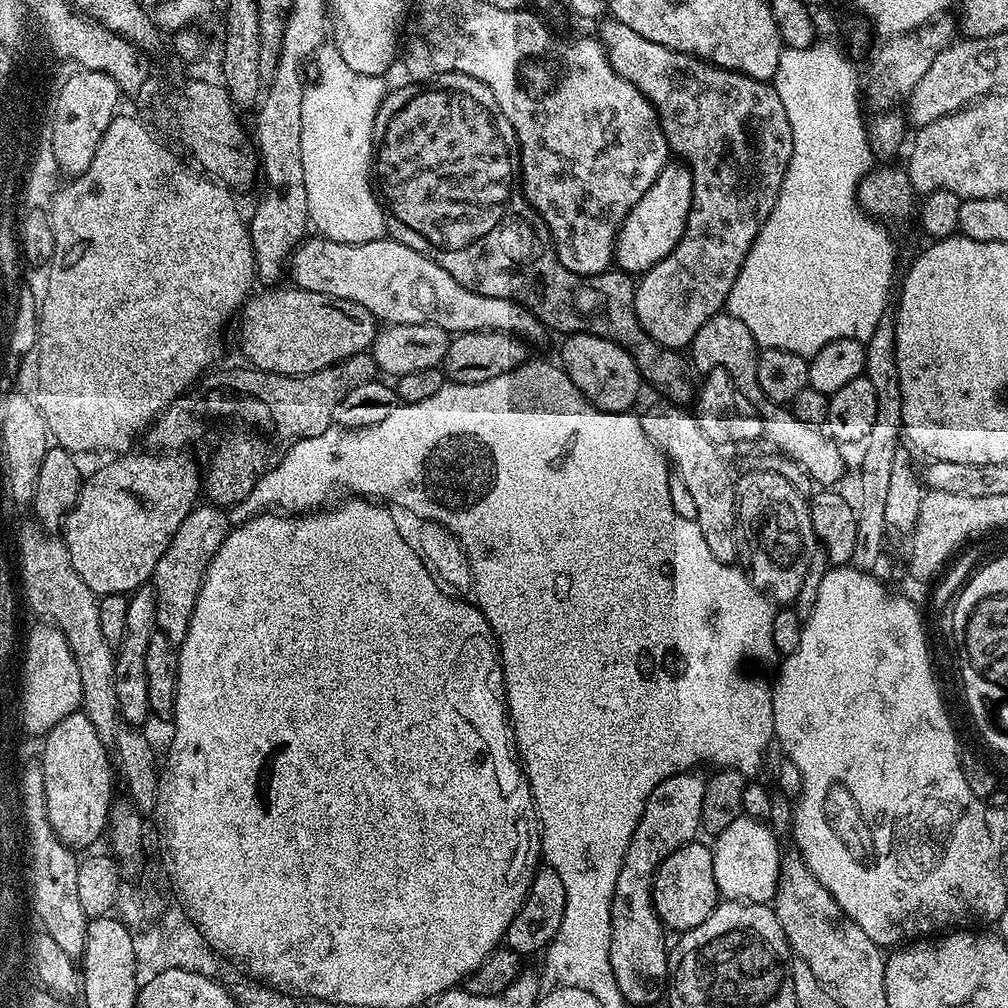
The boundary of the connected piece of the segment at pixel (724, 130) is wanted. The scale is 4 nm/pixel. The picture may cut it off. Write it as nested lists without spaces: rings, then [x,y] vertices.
[[[611,18],[604,19],[599,21],[601,24],[598,39],[604,48],[610,66],[614,66],[614,70],[619,76],[626,78],[626,82],[633,84],[651,102],[652,107],[656,109],[656,116],[660,120],[660,129],[664,131],[669,153],[687,164],[692,172],[692,205],[680,245],[669,256],[662,258],[662,262],[658,262],[653,268],[643,273],[639,277],[640,285],[634,288],[636,316],[640,320],[640,327],[643,328],[644,333],[654,342],[661,344],[663,348],[684,350],[691,345],[698,330],[702,330],[704,323],[725,307],[736,276],[744,265],[746,254],[752,249],[752,244],[756,240],[757,234],[762,230],[766,218],[770,218],[770,210],[774,210],[774,202],[778,202],[780,187],[792,157],[792,127],[786,118],[786,106],[782,106],[782,98],[778,98],[775,87],[771,83],[755,80],[741,72],[731,72],[729,68],[719,68],[717,64],[709,64],[707,60],[701,60],[699,56],[694,56],[691,52],[679,52],[670,50],[666,46],[658,46],[658,42],[650,42],[650,38],[642,38],[642,34],[630,30],[630,26],[626,26],[626,22],[618,22]]]

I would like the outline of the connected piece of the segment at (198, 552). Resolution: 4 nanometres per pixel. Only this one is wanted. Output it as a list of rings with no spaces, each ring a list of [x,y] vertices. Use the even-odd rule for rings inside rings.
[[[201,503],[190,514],[186,514],[186,518],[182,518],[178,534],[170,538],[166,554],[158,558],[158,566],[152,572],[150,581],[156,595],[155,627],[173,646],[179,646],[186,638],[206,570],[222,542],[228,537],[229,531],[228,512],[211,503]]]

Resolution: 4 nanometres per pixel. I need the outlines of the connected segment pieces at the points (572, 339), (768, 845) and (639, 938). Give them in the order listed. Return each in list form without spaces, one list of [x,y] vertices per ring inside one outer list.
[[[573,332],[565,335],[563,340],[559,367],[563,368],[570,382],[574,382],[574,386],[592,407],[603,412],[630,412],[637,407],[635,404],[640,396],[642,381],[638,366],[628,349],[593,332]]]
[[[740,816],[726,830],[715,837],[716,844],[711,845],[714,858],[714,878],[724,900],[742,900],[746,904],[768,904],[776,899],[776,886],[780,882],[780,862],[782,851],[777,833],[767,823],[751,816]]]
[[[699,771],[679,772],[666,778],[648,795],[648,805],[636,824],[634,834],[628,843],[628,849],[622,862],[622,870],[618,870],[618,882],[614,886],[612,899],[612,929],[610,930],[610,966],[616,979],[616,985],[625,1005],[656,1004],[661,1003],[666,992],[668,982],[668,957],[669,945],[664,945],[666,929],[661,924],[658,914],[654,910],[652,901],[652,883],[660,863],[674,850],[684,844],[693,843],[697,839],[696,832],[701,831],[700,819],[702,818],[702,794],[704,793],[703,775]]]

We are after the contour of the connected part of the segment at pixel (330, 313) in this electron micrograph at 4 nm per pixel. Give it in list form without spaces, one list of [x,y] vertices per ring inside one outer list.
[[[287,287],[273,292],[257,291],[244,301],[238,313],[240,348],[251,367],[277,376],[305,376],[371,347],[378,322],[360,303],[305,288]]]

